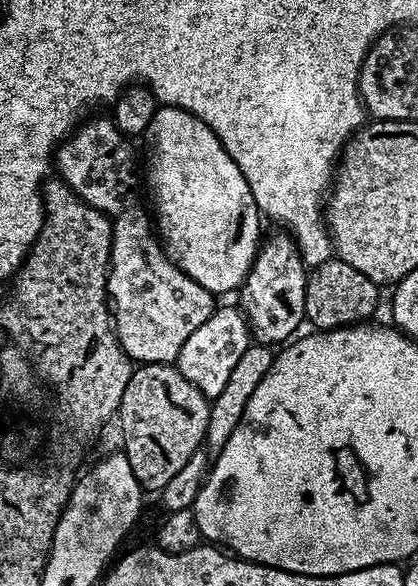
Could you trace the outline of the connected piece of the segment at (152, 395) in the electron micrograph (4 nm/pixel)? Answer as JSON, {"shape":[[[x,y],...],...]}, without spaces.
{"shape":[[[168,363],[135,366],[118,406],[117,422],[122,422],[121,450],[132,465],[136,481],[147,492],[161,492],[168,481],[203,446],[208,429],[210,400]]]}

